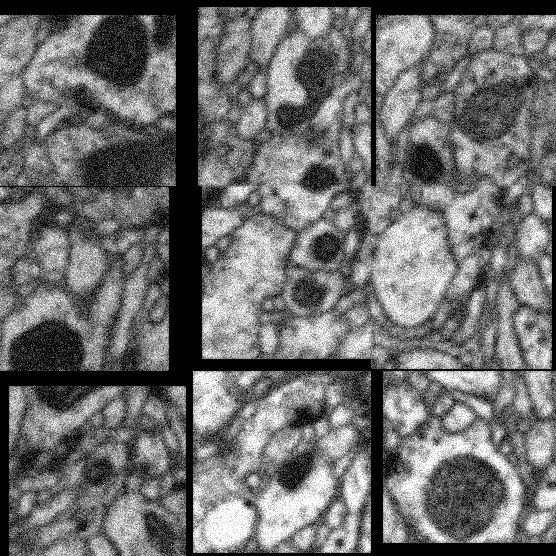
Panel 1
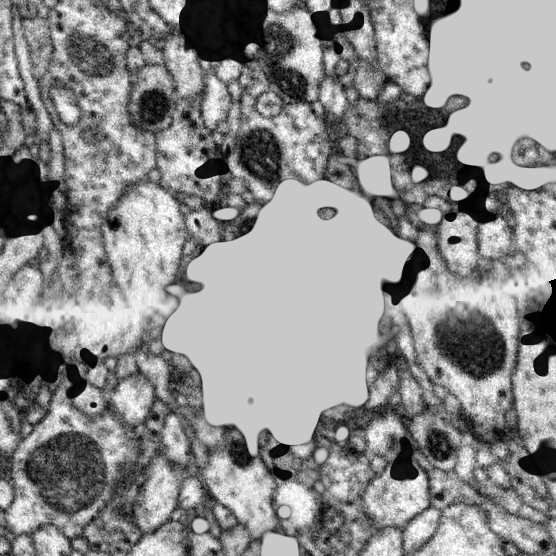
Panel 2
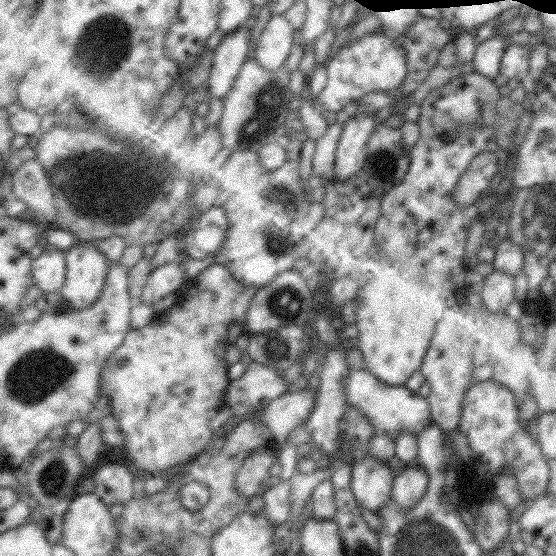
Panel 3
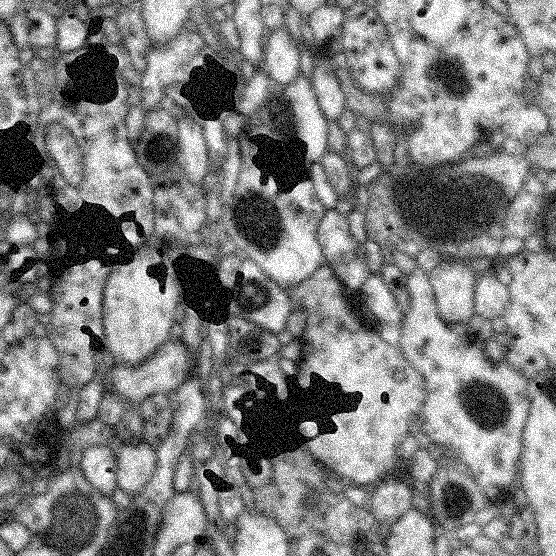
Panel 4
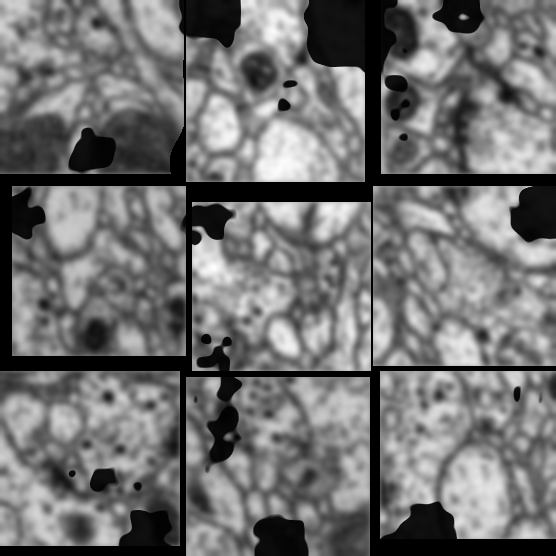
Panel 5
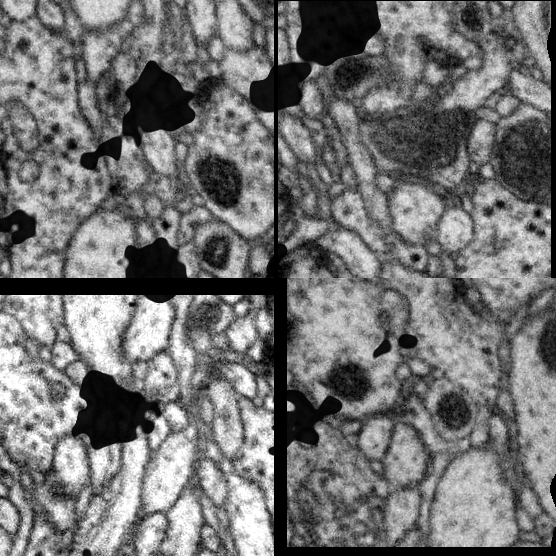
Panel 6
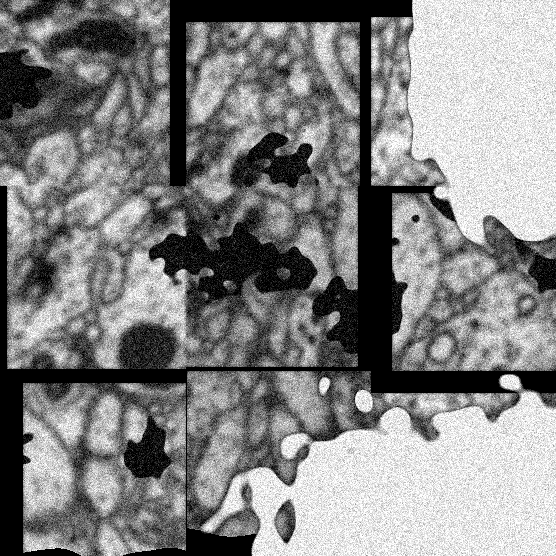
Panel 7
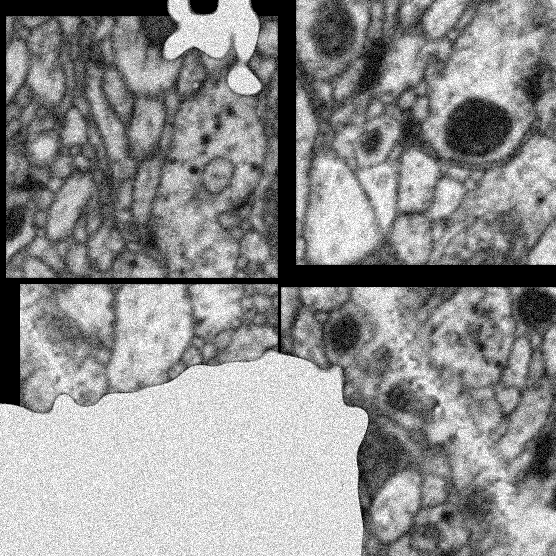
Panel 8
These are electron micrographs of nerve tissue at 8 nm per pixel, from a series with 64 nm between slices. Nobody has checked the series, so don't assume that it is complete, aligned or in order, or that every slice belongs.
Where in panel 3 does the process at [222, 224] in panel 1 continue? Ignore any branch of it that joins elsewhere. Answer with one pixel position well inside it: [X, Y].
[166, 280]

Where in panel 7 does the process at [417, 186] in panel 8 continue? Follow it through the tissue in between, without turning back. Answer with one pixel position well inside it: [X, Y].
[105, 439]

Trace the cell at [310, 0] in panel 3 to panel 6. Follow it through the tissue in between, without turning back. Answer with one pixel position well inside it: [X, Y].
[200, 5]

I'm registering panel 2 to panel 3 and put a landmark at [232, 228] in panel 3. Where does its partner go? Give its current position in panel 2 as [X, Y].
[317, 171]

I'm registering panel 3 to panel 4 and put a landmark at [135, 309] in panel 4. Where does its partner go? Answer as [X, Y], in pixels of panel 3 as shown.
[397, 336]

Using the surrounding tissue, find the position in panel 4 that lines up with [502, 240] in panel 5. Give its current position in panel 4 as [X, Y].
[332, 450]

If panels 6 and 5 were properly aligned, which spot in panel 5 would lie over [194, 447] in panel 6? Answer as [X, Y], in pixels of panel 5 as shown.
[398, 293]

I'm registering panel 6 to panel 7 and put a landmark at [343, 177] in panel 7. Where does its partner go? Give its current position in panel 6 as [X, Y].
[129, 189]

